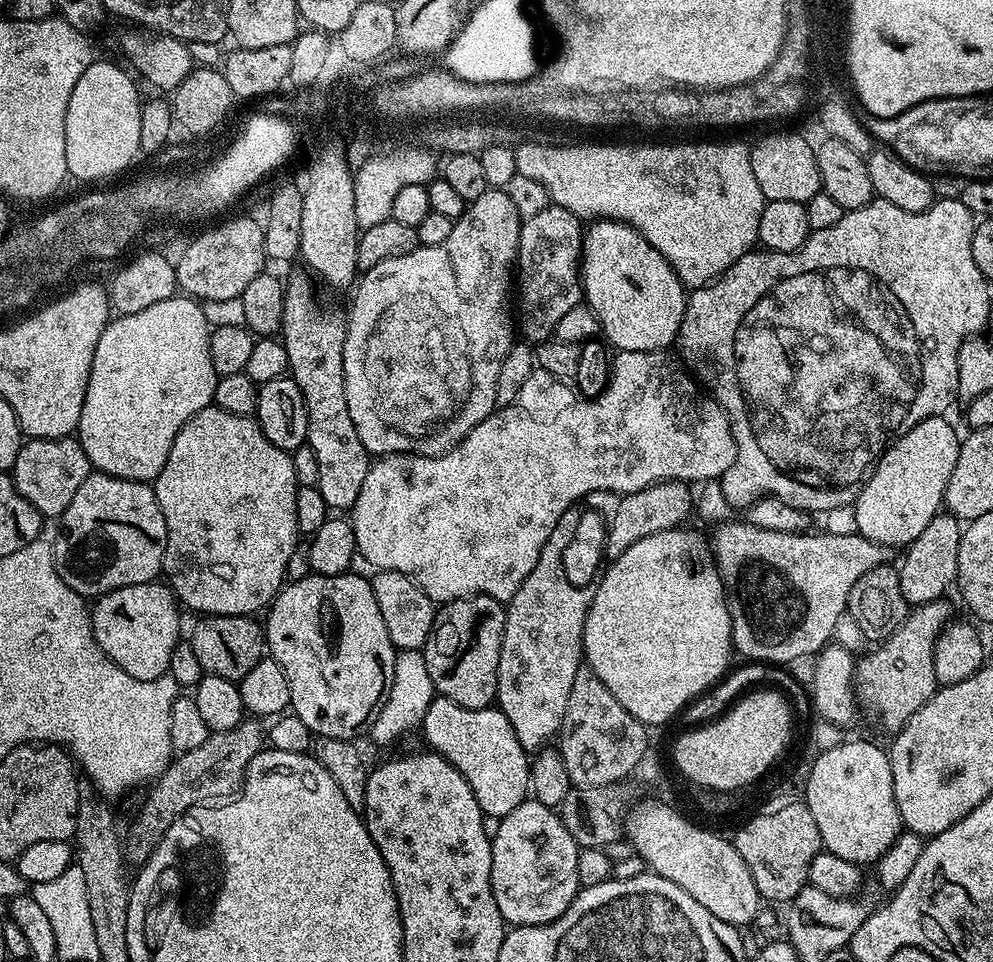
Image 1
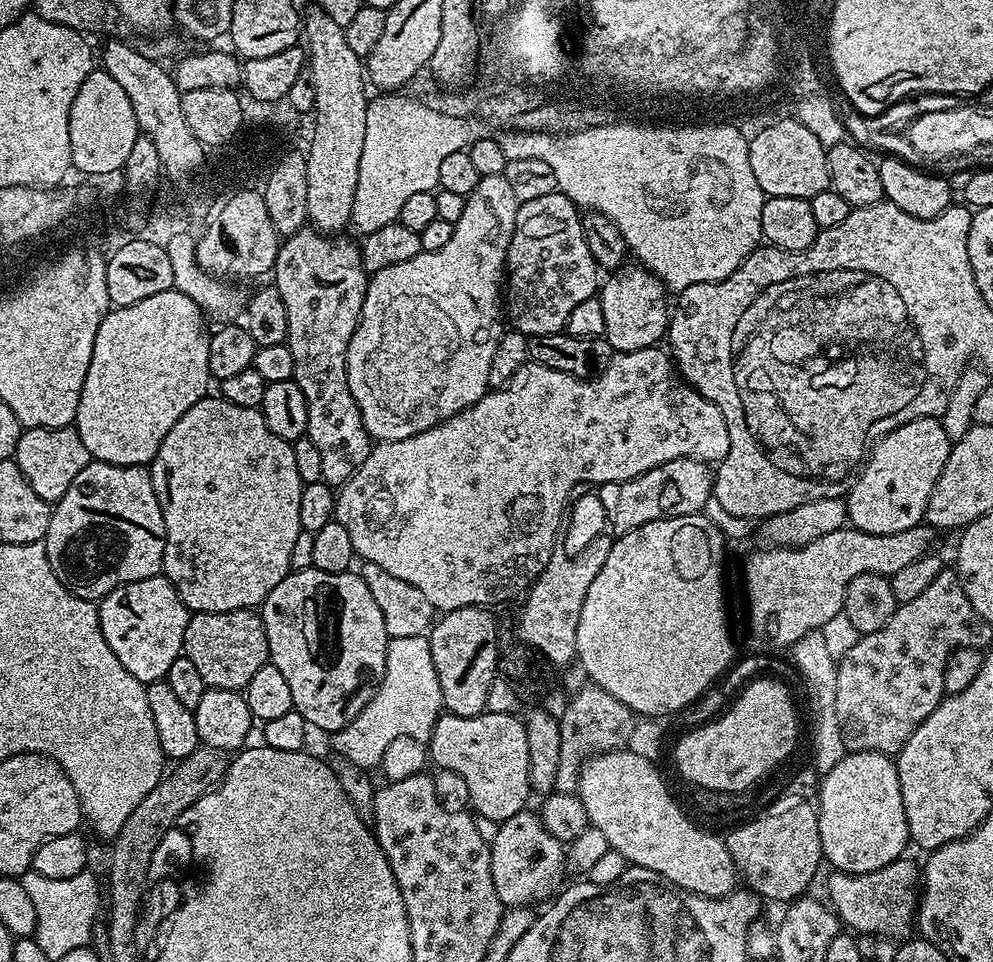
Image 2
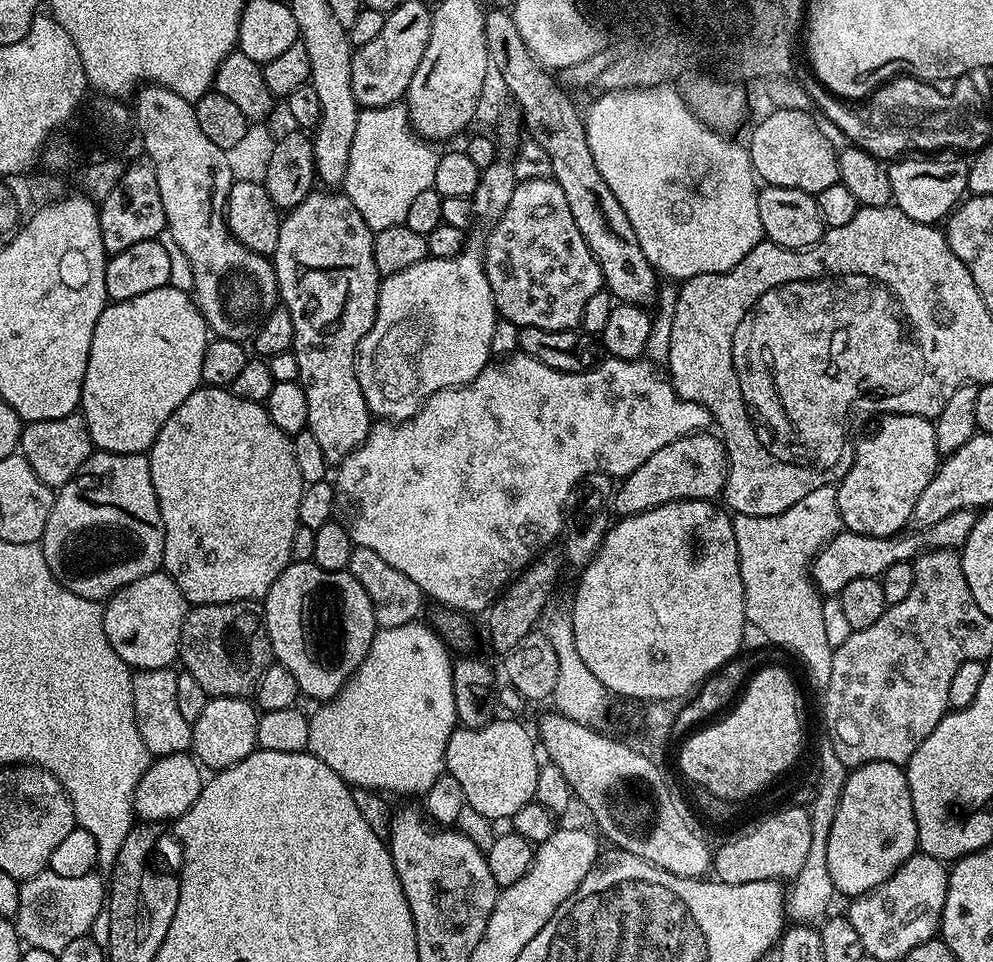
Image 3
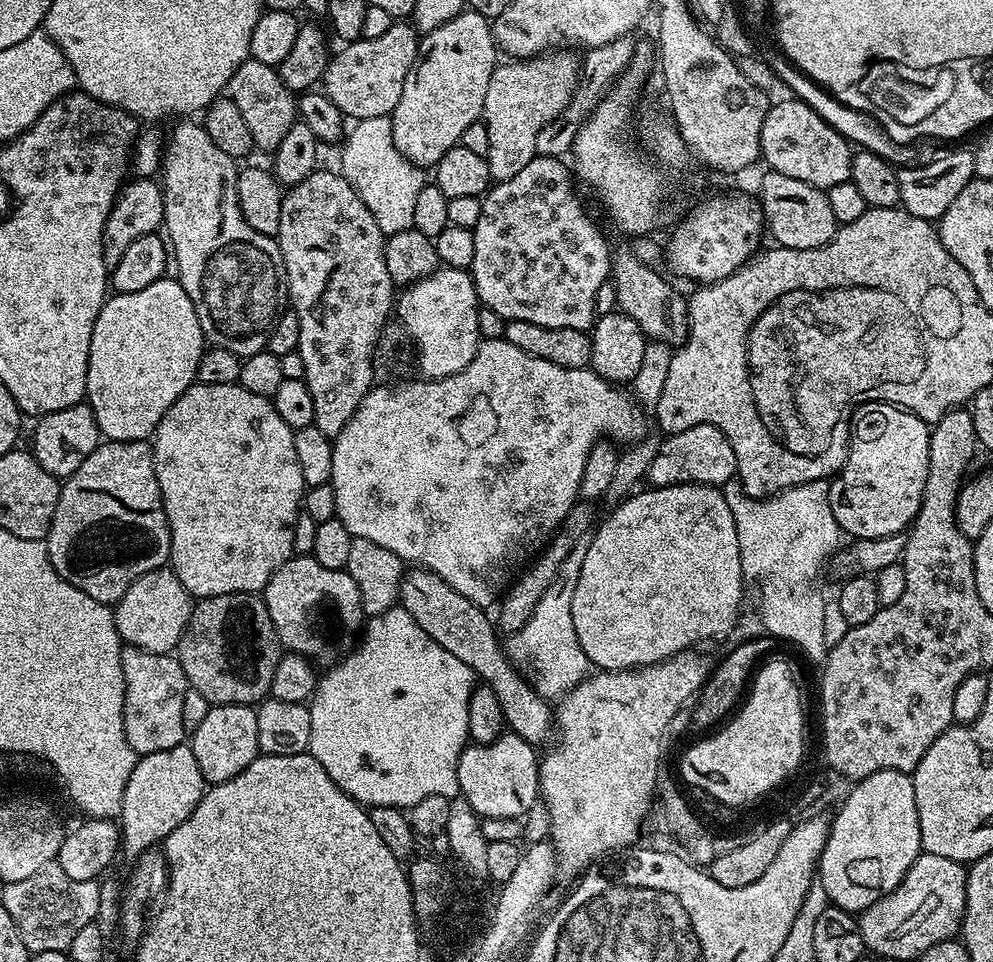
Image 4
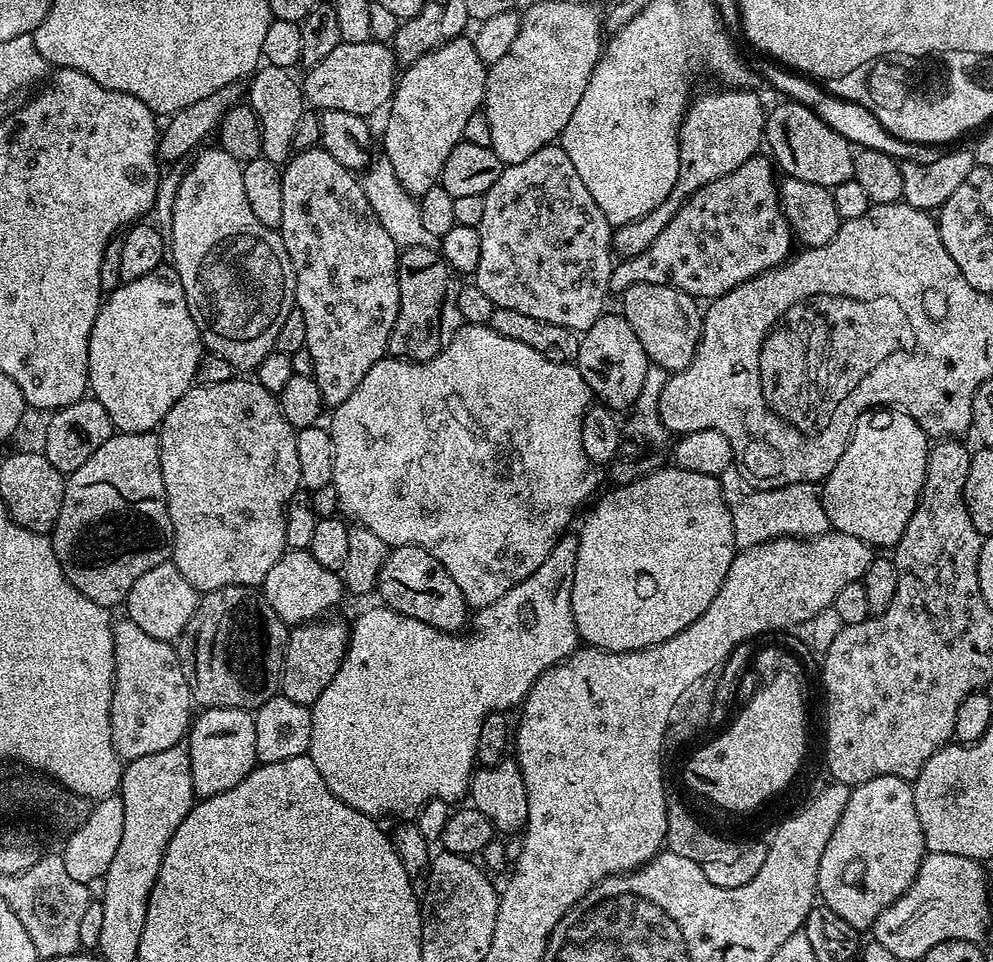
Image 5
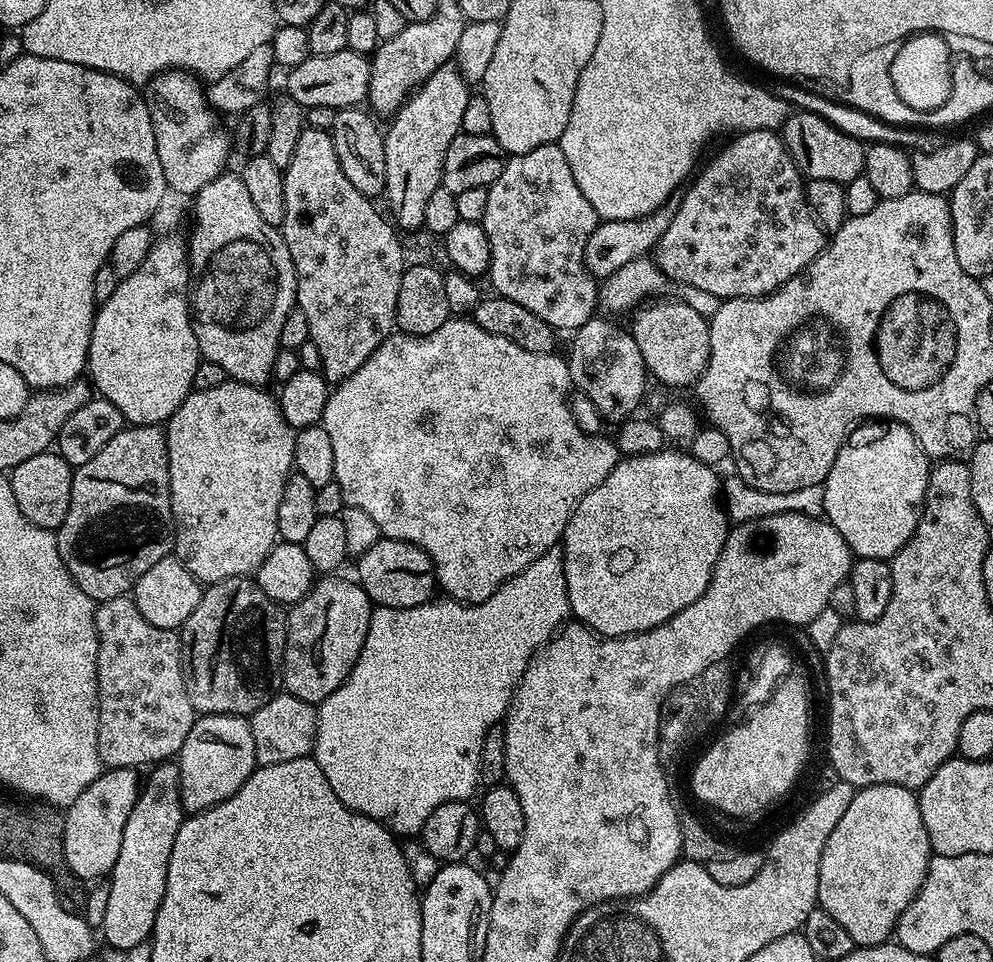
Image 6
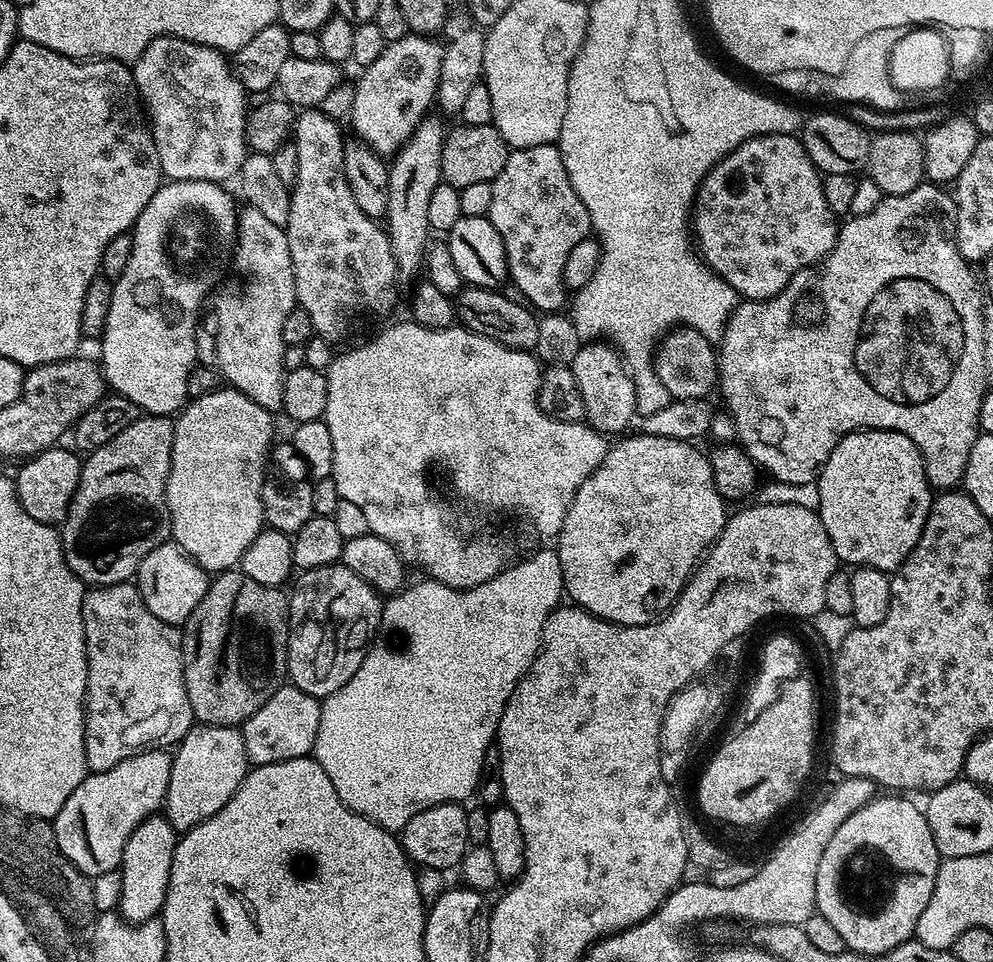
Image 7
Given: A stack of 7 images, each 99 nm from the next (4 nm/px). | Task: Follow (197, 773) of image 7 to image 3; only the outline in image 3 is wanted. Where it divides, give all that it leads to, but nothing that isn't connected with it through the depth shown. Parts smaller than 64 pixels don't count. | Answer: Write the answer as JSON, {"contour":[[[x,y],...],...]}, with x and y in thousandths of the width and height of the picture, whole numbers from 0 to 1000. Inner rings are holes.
{"contour":[[[216,723],[210,727],[207,738],[194,751],[193,777],[196,789],[206,799],[221,800],[231,798],[253,782],[259,781],[258,756],[262,749],[260,736],[253,727],[245,723]]]}

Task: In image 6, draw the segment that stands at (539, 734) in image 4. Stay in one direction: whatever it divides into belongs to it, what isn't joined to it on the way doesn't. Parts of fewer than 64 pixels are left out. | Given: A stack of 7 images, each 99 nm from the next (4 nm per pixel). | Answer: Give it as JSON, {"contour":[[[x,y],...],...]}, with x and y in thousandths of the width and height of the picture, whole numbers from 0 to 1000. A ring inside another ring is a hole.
{"contour":[[[385,559],[373,568],[358,583],[358,602],[376,629],[385,632],[416,632],[436,623],[441,615],[441,604],[435,582],[421,568],[408,561]]]}

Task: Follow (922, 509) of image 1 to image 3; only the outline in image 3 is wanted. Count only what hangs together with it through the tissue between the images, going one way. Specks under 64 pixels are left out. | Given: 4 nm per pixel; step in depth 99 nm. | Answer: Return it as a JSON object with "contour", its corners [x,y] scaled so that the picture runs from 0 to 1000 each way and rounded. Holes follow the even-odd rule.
{"contour":[[[890,430],[886,438],[867,455],[861,458],[858,483],[845,503],[841,504],[847,546],[853,552],[873,557],[900,557],[915,548],[921,523],[943,493],[949,475],[943,463],[943,443],[934,432],[903,432]]]}

